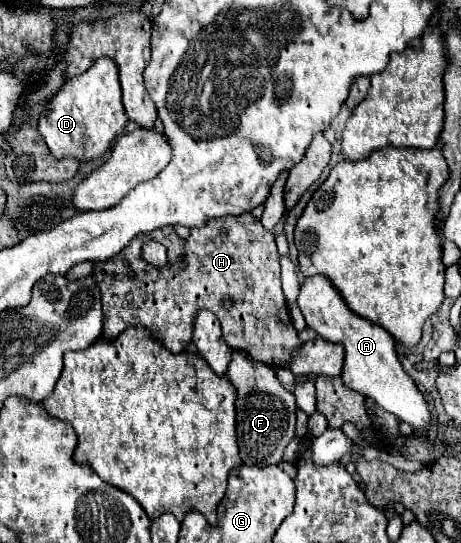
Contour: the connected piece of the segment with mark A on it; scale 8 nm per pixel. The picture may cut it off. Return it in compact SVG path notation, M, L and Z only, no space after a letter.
M326 275L306 277L300 285L298 295L300 311L306 319L306 325L312 327L320 337L336 343L344 343L346 359L342 381L348 389L360 391L366 397L372 397L380 407L394 413L398 419L414 425L416 431L426 431L432 423L430 411L426 407L424 395L416 389L412 377L402 369L398 355L396 355L396 341L394 337L384 331L380 325L356 315L340 295L340 291L332 285Z

